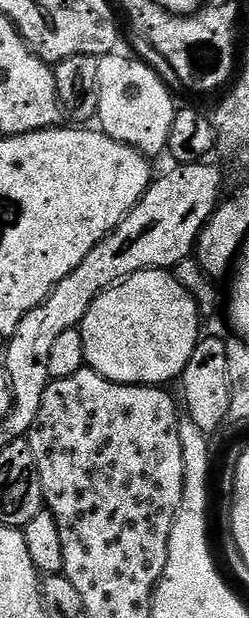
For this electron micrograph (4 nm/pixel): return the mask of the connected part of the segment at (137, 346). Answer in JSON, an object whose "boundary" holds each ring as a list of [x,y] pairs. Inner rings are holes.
{"boundary":[[[149,268],[132,274],[121,284],[101,292],[82,319],[80,331],[87,365],[117,384],[169,385],[169,380],[177,381],[181,377],[188,366],[188,358],[192,358],[192,350],[196,350],[200,339],[198,320],[200,309],[193,294],[175,278],[173,271]]]}

